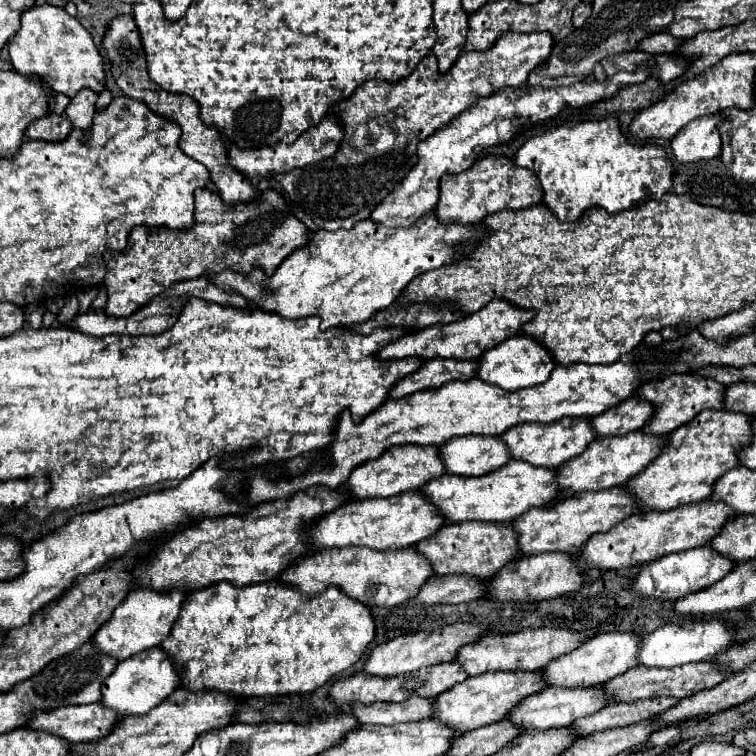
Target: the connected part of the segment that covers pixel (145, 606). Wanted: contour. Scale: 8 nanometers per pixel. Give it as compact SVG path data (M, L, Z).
M136 588L128 594L128 598L114 610L112 618L94 634L92 642L100 652L112 654L118 660L126 660L142 650L158 646L164 638L168 638L172 624L180 614L180 606L186 600L184 590L172 592L156 592L152 588Z

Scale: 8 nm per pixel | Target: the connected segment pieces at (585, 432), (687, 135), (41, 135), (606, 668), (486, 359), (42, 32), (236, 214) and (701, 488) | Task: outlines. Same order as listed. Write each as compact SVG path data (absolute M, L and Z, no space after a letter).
M562 418L550 424L520 424L512 430L506 430L500 438L506 442L510 454L516 460L524 460L534 466L558 468L566 464L570 458L580 456L590 446L590 442L596 440L596 432L588 418L578 418L578 422L574 418Z
M712 114L708 118L698 118L690 122L672 138L672 152L680 164L690 164L698 160L710 160L720 156L720 134L718 124L724 120L722 114Z
M46 114L40 120L34 120L32 126L26 128L26 138L34 140L46 140L46 142L62 142L68 138L72 126L66 116L58 114Z
M608 632L598 634L584 642L574 652L556 658L544 668L544 678L548 686L596 686L612 680L618 674L638 666L638 652L640 652L642 636L636 632Z
M518 334L518 336L504 340L496 348L488 350L478 360L476 376L484 382L490 382L490 384L496 384L504 390L514 392L514 390L520 390L520 388L526 388L526 386L536 386L536 384L546 382L550 378L550 372L554 370L554 366L556 366L554 358L536 338L526 336L526 334Z
M40 4L30 8L22 16L20 30L8 42L10 60L16 72L24 76L38 76L52 92L60 92L74 98L82 88L92 88L100 94L106 86L104 58L96 48L90 32L78 22L78 18L66 14L64 8Z
M198 188L194 192L194 226L190 230L138 226L130 232L128 246L122 252L104 252L108 268L104 276L108 292L104 312L116 318L130 316L174 282L222 270L250 274L260 268L266 276L272 276L278 264L304 246L306 240L306 226L292 214L276 190L266 190L254 204L226 208L216 192Z
M704 410L692 422L670 434L670 446L644 472L628 480L628 486L644 498L644 510L670 510L688 502L710 498L714 482L740 466L738 452L752 442L752 416L728 410Z

